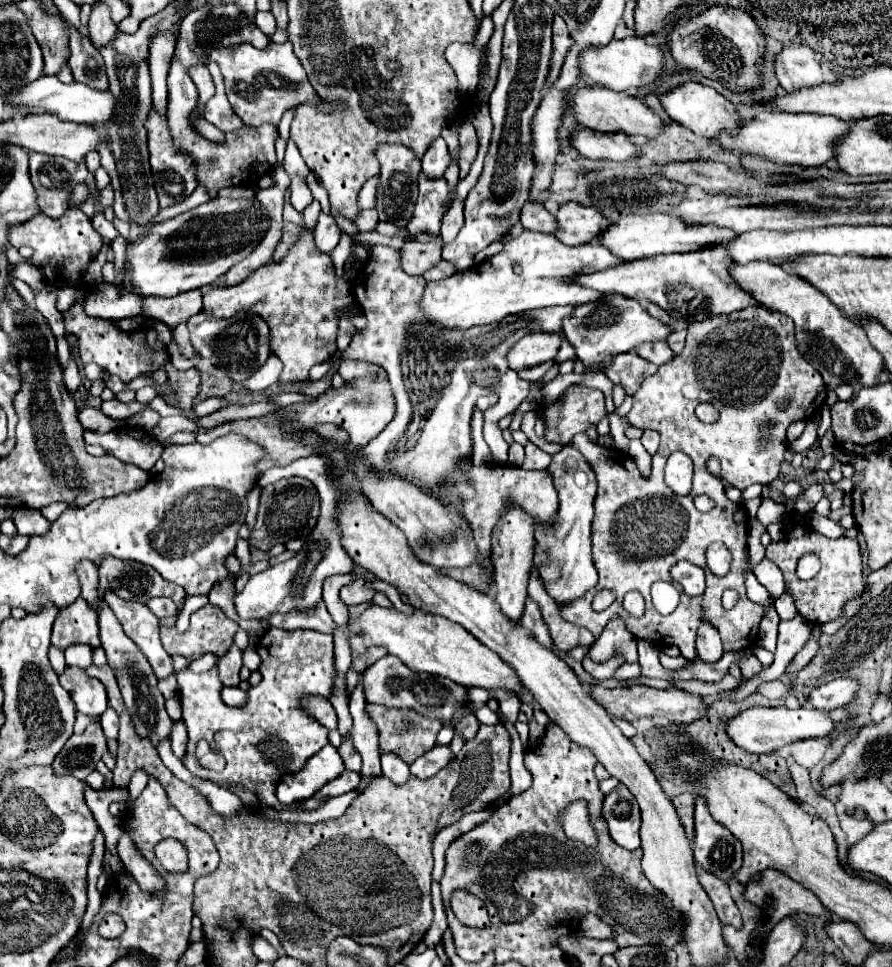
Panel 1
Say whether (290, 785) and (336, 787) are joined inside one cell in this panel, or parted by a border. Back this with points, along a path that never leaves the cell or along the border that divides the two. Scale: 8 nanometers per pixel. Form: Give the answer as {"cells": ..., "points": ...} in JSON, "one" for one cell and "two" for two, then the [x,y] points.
{"cells":"two","points":[[313,797],[313,794],[317,793],[318,789],[322,789],[322,787],[325,787],[325,784],[328,784],[331,780],[338,778],[346,770]]}

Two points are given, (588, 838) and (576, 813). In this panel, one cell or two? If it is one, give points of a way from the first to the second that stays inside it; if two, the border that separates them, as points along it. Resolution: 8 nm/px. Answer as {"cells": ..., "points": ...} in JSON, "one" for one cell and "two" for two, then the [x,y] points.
{"cells":"one","points":[[579,826]]}

